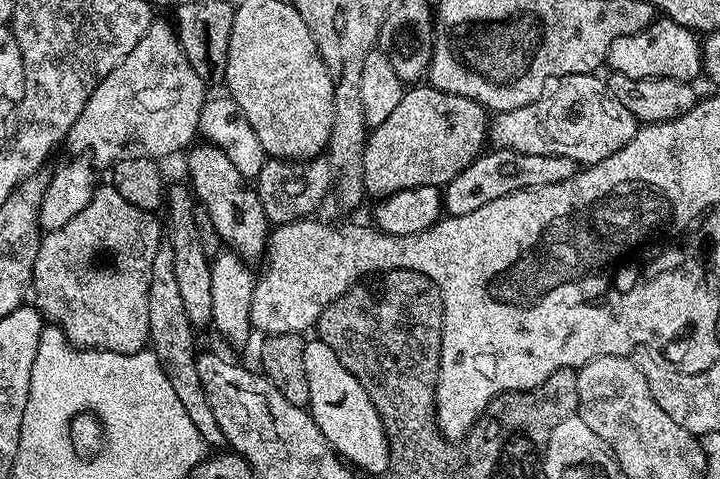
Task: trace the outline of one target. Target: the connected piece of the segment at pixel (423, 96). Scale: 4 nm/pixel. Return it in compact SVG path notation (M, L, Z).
M412 86L405 91L402 102L398 102L398 106L393 110L389 116L386 117L386 122L382 122L377 128L371 129L368 133L368 141L364 147L364 191L369 197L383 198L401 192L402 190L410 190L418 186L430 186L435 184L437 186L446 186L455 176L462 174L462 170L466 170L466 166L470 166L480 155L485 151L486 145L490 140L490 112L484 105L478 103L476 100L471 100L465 96L455 96L449 92L443 92L431 86L425 88L416 88L420 86Z

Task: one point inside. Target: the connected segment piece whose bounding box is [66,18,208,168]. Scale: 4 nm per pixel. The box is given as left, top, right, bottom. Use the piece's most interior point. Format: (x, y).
(150, 104)

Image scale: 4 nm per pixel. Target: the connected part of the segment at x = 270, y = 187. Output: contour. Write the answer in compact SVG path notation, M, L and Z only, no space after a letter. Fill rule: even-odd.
M268 158L254 177L254 187L262 202L262 210L266 210L269 225L307 220L323 202L324 195L333 191L334 169L327 158L313 158L307 162Z

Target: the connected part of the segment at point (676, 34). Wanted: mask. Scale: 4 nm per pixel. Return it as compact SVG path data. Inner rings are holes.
M657 18L638 34L626 34L622 38L614 38L606 64L612 72L621 72L630 78L674 78L692 82L695 81L696 75L698 77L701 75L704 67L704 50L701 37L693 29L667 18Z

